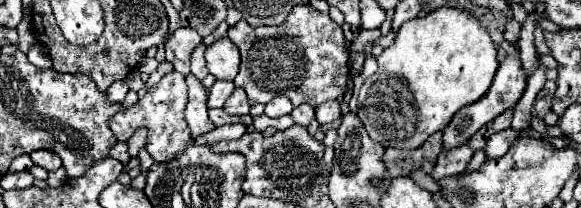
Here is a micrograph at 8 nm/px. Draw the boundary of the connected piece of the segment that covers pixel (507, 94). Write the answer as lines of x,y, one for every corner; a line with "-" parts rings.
506,56
500,66
498,66
498,72
494,76
494,82
492,82
492,88
478,100
478,104
472,104
468,106
468,112
466,108
462,108
454,120
450,120
448,128
444,128
444,150
452,150
452,148
458,148
462,144
466,144
484,124
488,124
490,120
494,120
500,112
512,108
522,92
524,92
524,86
526,86
526,78
524,78
524,72
522,72
522,64
520,64
520,58
518,56

